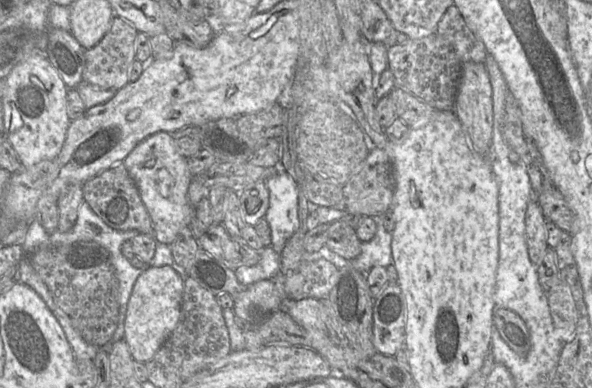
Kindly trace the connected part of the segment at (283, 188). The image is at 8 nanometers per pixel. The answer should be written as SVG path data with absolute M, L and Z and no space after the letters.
M281 170L265 183L269 191L265 219L271 230L270 246L280 251L299 227L298 183Z

